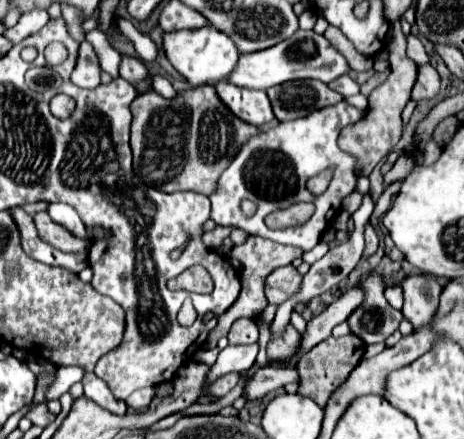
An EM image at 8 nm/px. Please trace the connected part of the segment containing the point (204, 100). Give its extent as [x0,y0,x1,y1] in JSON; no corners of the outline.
[130,85,262,195]

